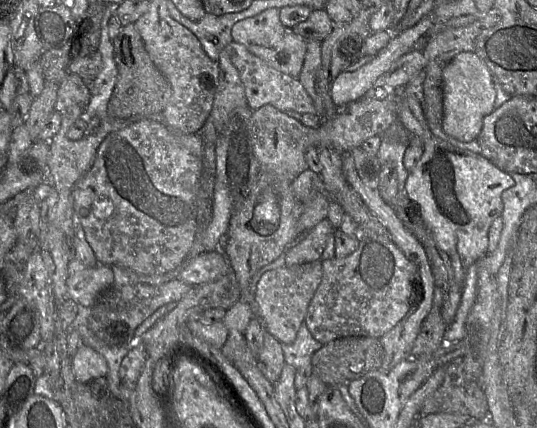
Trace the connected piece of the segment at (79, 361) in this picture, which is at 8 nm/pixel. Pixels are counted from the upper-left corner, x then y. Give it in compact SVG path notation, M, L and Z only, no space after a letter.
M84 343L71 357L70 364L75 381L79 383L91 383L91 379L106 377L108 373L103 356Z

